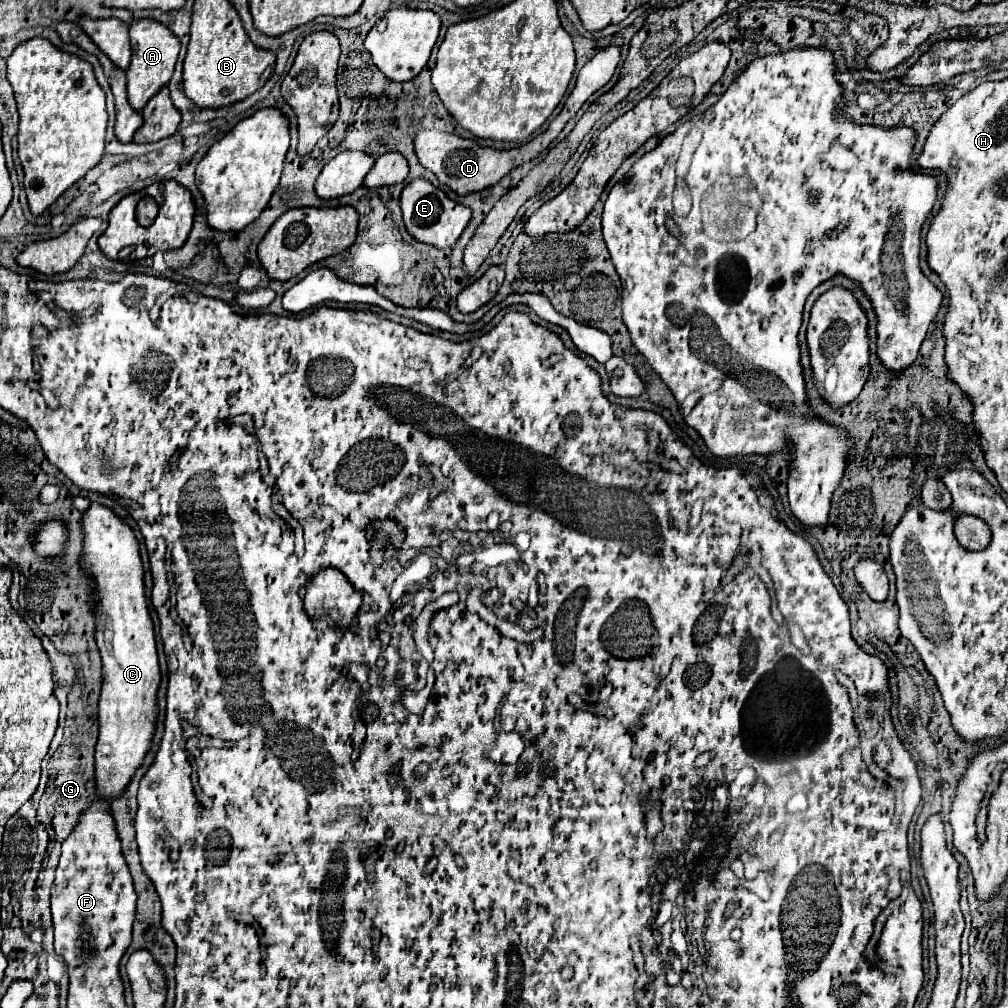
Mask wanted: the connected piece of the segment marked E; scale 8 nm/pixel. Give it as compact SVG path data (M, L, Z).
M414 179L402 189L400 207L402 207L402 213L404 213L406 231L416 241L426 243L426 245L434 245L438 249L454 247L454 243L460 239L462 231L466 229L466 225L470 221L470 209L466 205L452 201L442 189L434 187L426 179Z

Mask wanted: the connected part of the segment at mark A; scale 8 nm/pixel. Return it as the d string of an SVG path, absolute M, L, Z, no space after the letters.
M138 19L130 23L130 43L132 43L132 61L130 61L130 67L126 69L128 101L136 111L142 111L148 99L152 99L160 91L160 87L164 87L170 81L178 59L180 41L160 21Z

